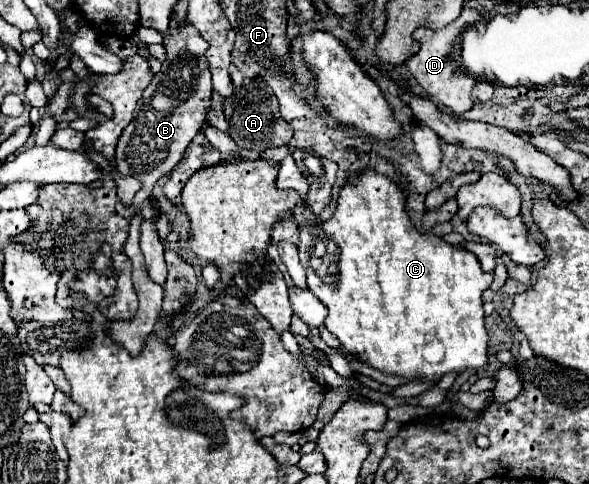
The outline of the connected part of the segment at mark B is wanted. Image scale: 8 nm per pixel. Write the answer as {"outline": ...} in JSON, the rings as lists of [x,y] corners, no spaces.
{"outline":[[[186,24],[174,36],[164,36],[164,46],[166,60],[162,62],[162,70],[154,74],[154,80],[144,90],[132,122],[124,128],[116,144],[116,168],[124,174],[138,176],[142,182],[142,190],[134,198],[136,208],[150,198],[156,182],[180,162],[184,150],[200,132],[212,104],[212,74],[204,56],[208,42],[202,34]]]}

